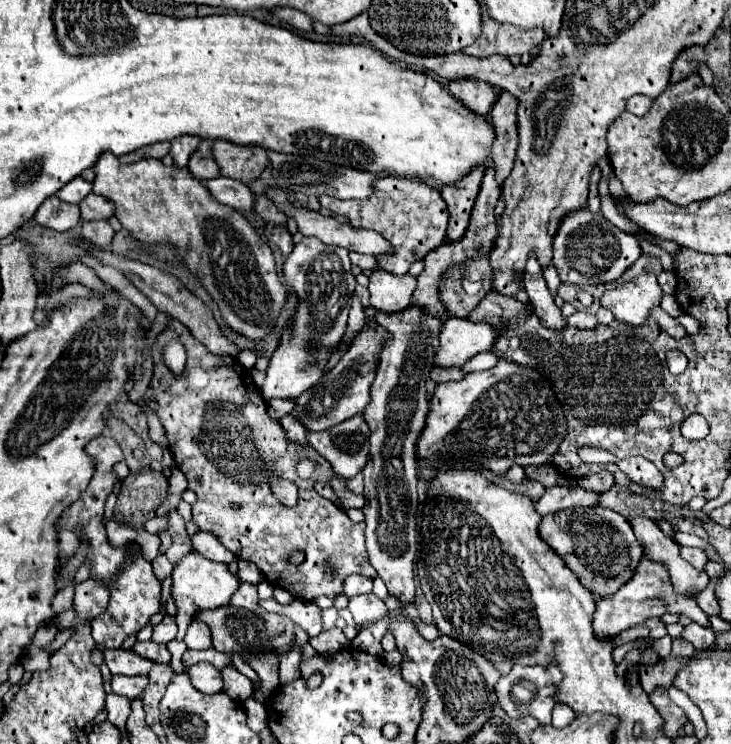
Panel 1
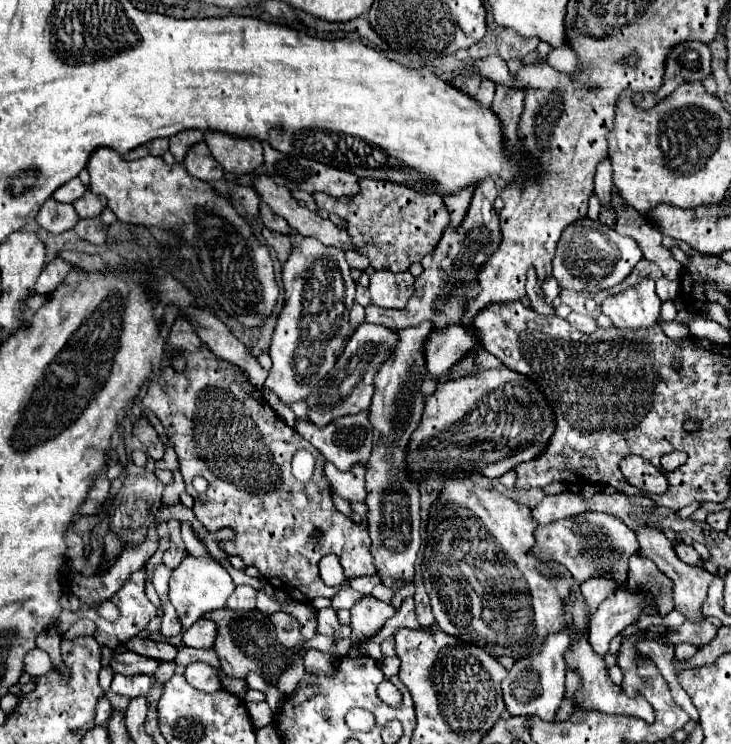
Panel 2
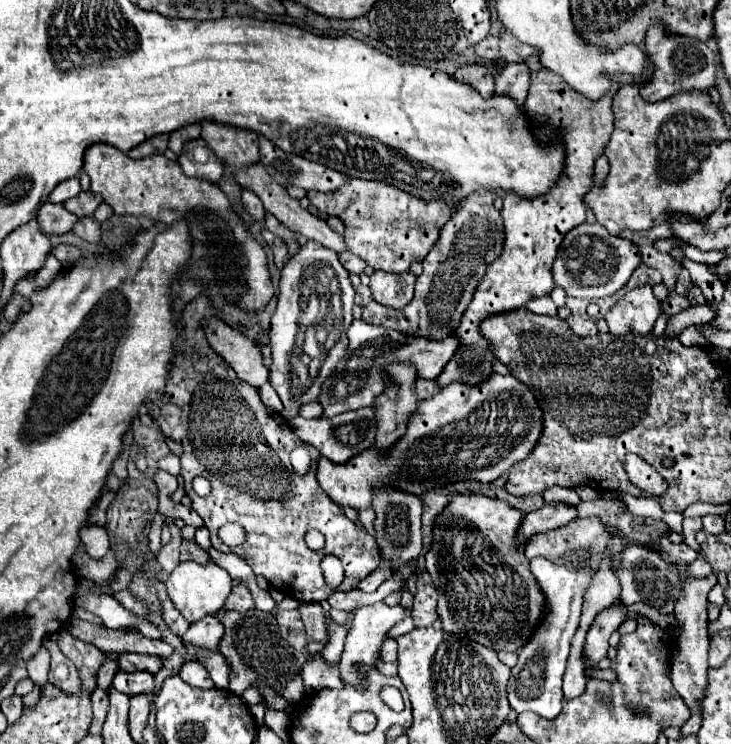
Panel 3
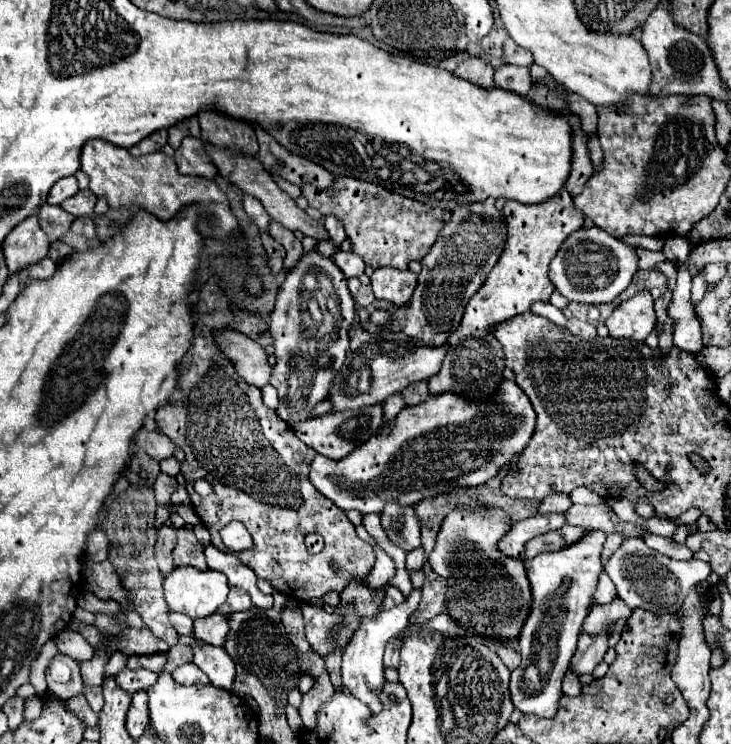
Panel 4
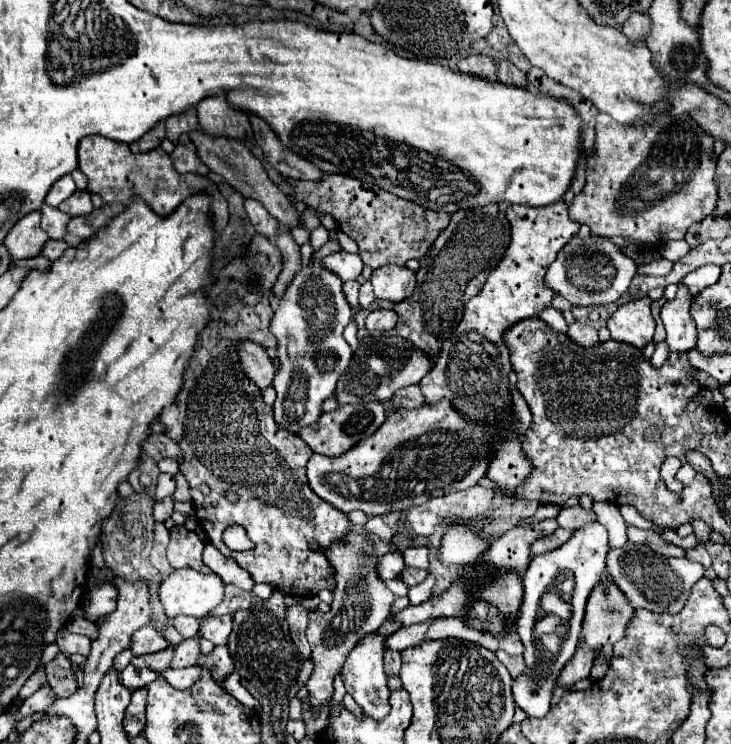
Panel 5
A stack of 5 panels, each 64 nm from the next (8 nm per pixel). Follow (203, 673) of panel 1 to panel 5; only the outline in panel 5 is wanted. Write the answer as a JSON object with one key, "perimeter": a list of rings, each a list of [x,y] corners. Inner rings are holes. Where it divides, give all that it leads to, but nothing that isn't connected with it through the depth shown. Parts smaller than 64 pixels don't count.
{"perimeter":[[[188,666],[188,668],[180,668],[180,670],[174,670],[174,668],[168,668],[160,674],[172,688],[176,690],[186,690],[190,688],[198,678],[200,678],[200,668],[198,666]]]}

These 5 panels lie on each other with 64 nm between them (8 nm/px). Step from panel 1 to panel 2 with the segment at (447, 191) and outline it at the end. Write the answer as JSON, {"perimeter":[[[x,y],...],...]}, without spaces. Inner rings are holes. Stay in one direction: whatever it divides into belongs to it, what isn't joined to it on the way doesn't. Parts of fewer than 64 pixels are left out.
{"perimeter":[[[466,188],[462,190],[460,194],[454,194],[454,196],[446,196],[444,202],[448,206],[448,212],[450,212],[450,224],[452,226],[458,226],[468,210],[468,204],[470,204],[470,198],[472,198],[472,192],[474,188]]]}

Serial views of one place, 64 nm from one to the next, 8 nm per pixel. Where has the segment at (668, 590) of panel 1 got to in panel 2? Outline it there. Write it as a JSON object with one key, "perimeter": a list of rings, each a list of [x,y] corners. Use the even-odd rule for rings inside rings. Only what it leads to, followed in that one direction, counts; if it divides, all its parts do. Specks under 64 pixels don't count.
{"perimeter":[[[620,588],[614,596],[610,596],[602,606],[598,606],[596,614],[590,620],[590,630],[588,630],[588,642],[594,652],[600,656],[608,654],[608,644],[614,636],[618,636],[626,626],[638,620],[642,612],[656,614],[658,610],[644,602],[640,596],[628,594],[624,588]]]}

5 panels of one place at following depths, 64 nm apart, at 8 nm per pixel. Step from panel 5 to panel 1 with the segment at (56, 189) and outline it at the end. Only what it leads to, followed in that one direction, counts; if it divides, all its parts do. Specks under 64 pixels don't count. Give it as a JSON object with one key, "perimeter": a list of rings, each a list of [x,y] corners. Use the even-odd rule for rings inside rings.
{"perimeter":[[[80,176],[70,180],[66,186],[62,186],[62,190],[58,190],[58,198],[70,202],[70,204],[78,204],[84,196],[88,196],[92,192],[92,184],[84,182]]]}

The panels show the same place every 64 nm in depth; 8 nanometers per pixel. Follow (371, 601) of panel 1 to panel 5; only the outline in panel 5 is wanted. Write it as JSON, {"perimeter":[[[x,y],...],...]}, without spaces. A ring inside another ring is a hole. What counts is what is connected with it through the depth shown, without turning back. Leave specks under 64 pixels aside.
{"perimeter":[[[428,572],[428,576],[426,576],[424,582],[420,582],[420,584],[416,584],[416,586],[410,588],[410,592],[408,592],[410,604],[422,604],[424,600],[428,600],[430,594],[432,594],[434,584],[436,584],[436,576],[432,572]],[[386,620],[378,632],[374,634],[368,634],[364,636],[358,646],[348,654],[346,662],[344,662],[344,668],[342,668],[342,680],[344,680],[344,686],[346,686],[346,692],[362,706],[364,714],[374,718],[374,720],[382,720],[386,714],[390,714],[390,688],[388,688],[388,676],[384,674],[384,668],[382,668],[382,656],[384,656],[384,644],[382,640],[396,632],[398,630],[398,624],[394,624],[392,620]]]}

